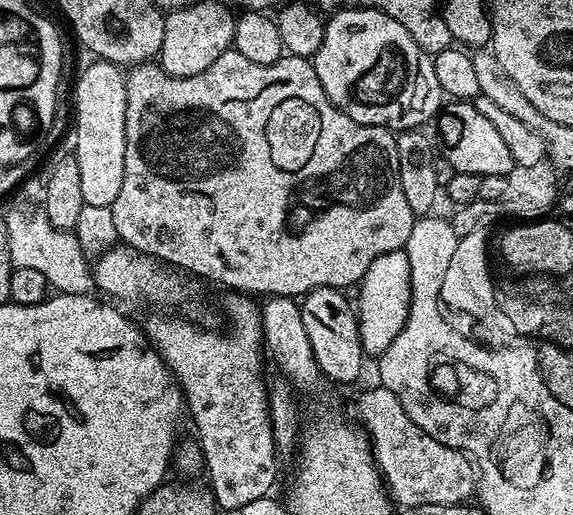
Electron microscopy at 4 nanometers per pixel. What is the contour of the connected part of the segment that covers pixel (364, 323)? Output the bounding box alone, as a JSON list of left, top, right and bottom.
[358,249,411,356]

